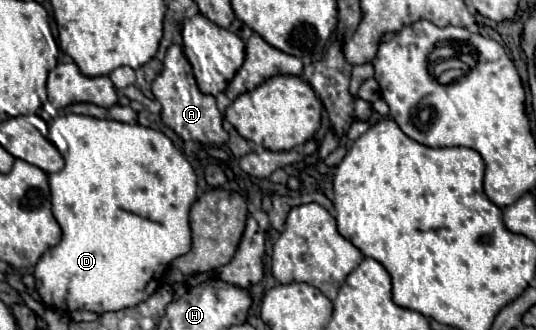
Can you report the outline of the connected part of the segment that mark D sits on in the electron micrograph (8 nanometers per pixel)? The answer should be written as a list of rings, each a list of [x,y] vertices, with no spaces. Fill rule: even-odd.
[[[60,115],[52,121],[50,125],[50,133],[48,139],[56,145],[56,149],[62,153],[66,165],[62,171],[48,175],[50,179],[50,191],[52,191],[52,213],[58,221],[58,225],[62,227],[62,241],[48,249],[42,259],[36,263],[34,267],[34,279],[36,279],[36,291],[42,299],[42,303],[50,309],[58,309],[64,313],[72,313],[76,309],[86,309],[86,311],[94,311],[94,313],[106,313],[106,311],[120,311],[126,307],[134,307],[142,301],[146,301],[156,289],[158,283],[166,271],[166,267],[180,255],[190,251],[190,227],[188,227],[188,211],[192,207],[192,203],[196,201],[196,174],[192,165],[184,159],[184,155],[172,145],[172,141],[160,133],[154,131],[150,127],[142,127],[138,123],[120,123],[120,121],[112,121],[112,119],[96,119],[96,117],[86,117],[86,115]]]

